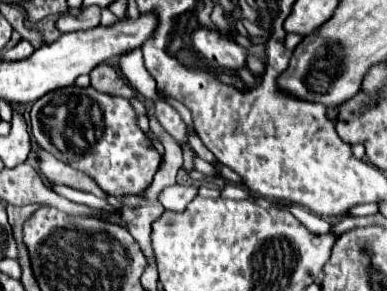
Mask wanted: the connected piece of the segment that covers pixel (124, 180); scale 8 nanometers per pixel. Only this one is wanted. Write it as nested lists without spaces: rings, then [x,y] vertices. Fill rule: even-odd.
[[[91,86],[84,91],[80,87],[72,87],[72,91],[70,87],[64,87],[40,97],[30,113],[30,131],[42,149],[86,173],[102,191],[112,195],[138,193],[148,187],[162,161],[158,151],[136,125],[136,113],[128,99],[100,93]],[[84,94],[100,107],[92,107]]]

